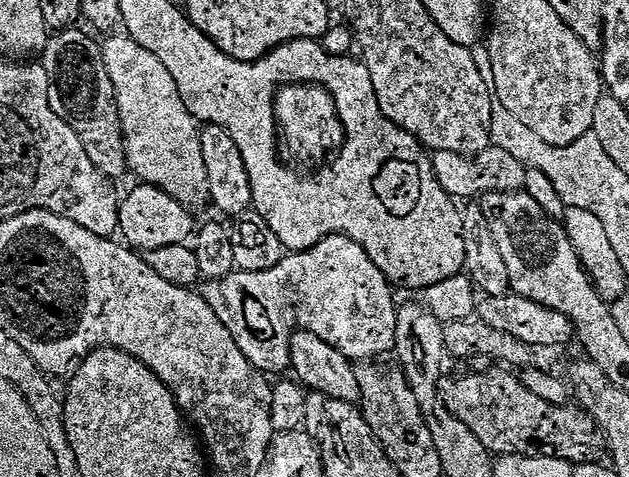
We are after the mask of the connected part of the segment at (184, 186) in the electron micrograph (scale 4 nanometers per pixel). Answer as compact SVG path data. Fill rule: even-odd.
M121 36L103 40L101 46L104 67L108 71L108 79L112 79L114 98L118 104L129 172L135 173L139 182L155 185L160 191L172 195L172 199L179 201L186 209L199 211L211 200L208 172L201 150L200 122L188 111L168 67L164 67L164 63L160 63L152 51L144 51L144 47L140 47L140 43L133 41L130 36Z

